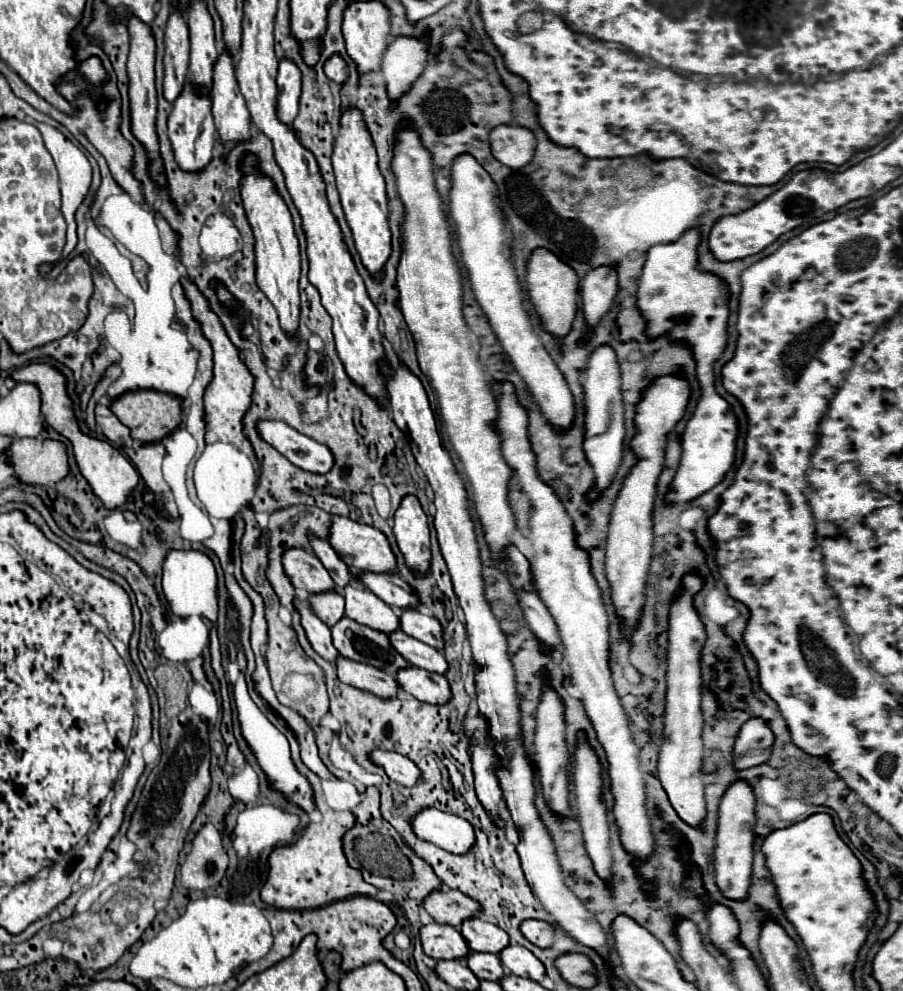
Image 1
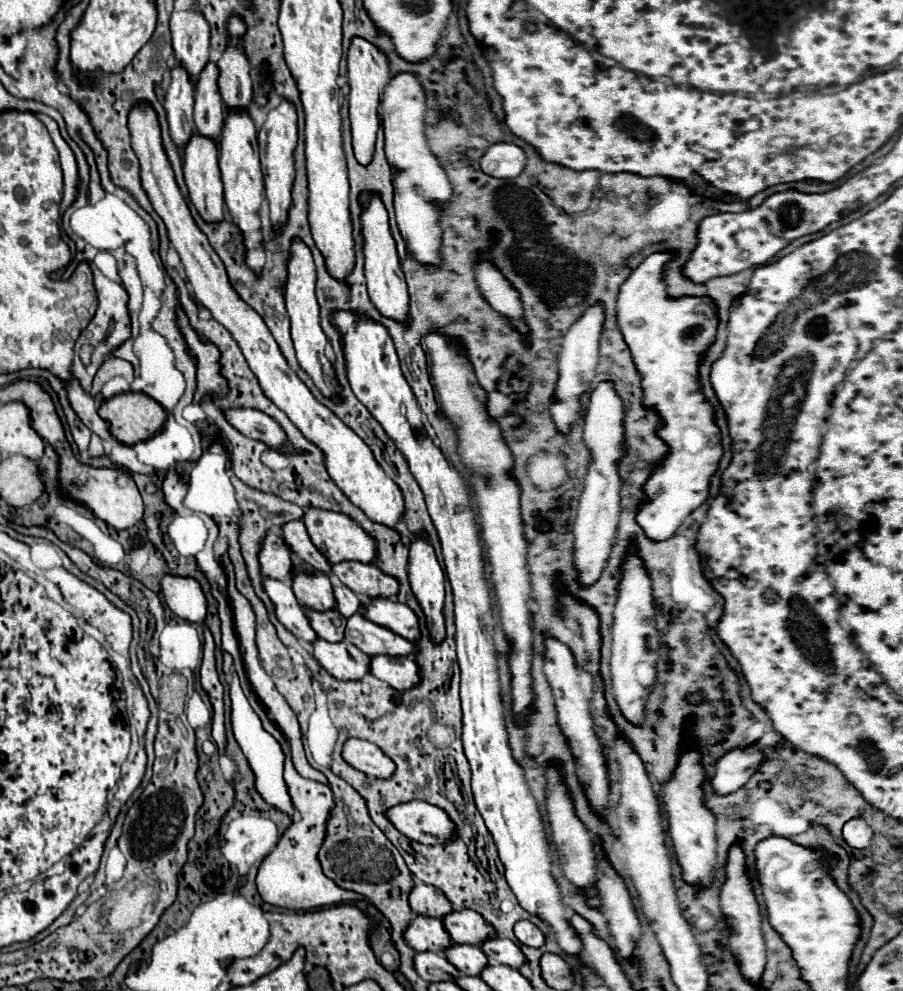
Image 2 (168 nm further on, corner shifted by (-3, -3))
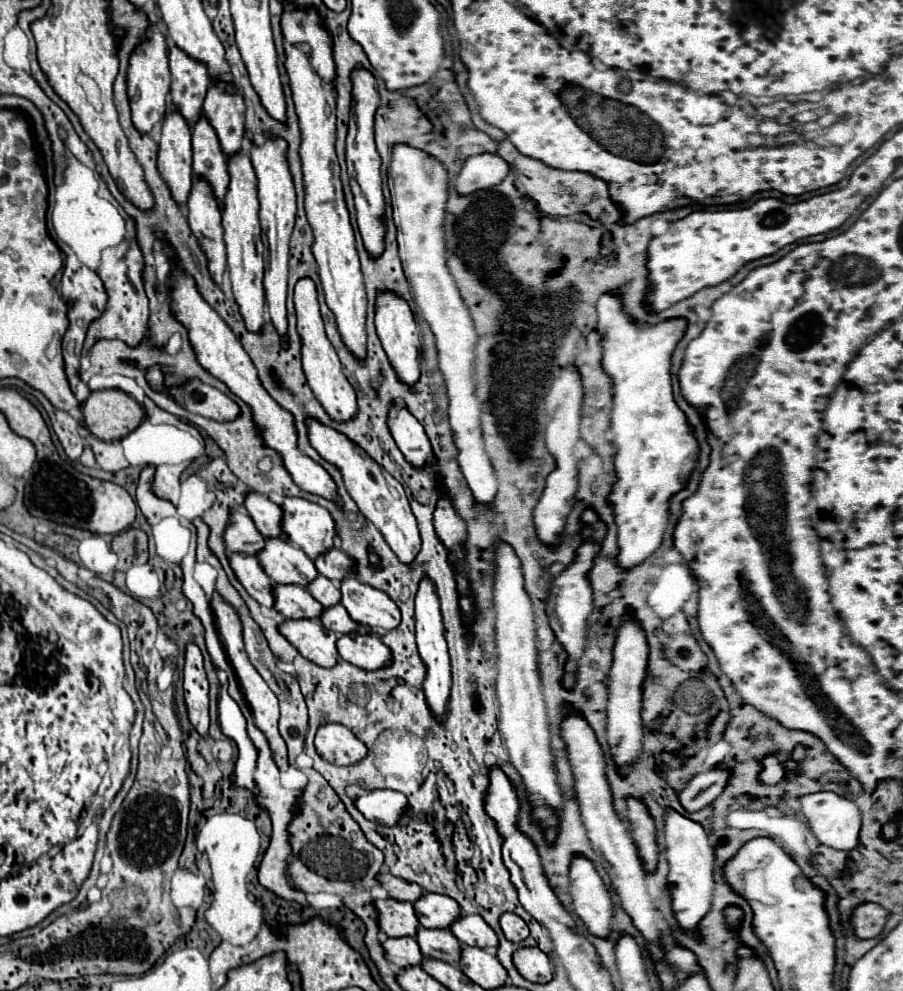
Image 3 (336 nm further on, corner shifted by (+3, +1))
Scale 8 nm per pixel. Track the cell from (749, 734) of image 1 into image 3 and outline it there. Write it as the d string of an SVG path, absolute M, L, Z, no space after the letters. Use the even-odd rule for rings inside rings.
M713 768L707 770L703 774L693 776L687 786L679 792L679 802L687 812L697 812L705 806L709 806L727 786L729 780L729 772L721 770L721 768Z

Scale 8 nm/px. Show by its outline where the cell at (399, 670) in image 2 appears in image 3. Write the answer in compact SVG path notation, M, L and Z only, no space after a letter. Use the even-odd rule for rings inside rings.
M345 634L337 638L337 652L343 660L363 668L377 670L391 662L389 648L377 638L377 634Z

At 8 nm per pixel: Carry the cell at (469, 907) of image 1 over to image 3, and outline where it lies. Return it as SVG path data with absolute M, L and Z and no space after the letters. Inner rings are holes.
M379 872L377 874L377 882L379 886L383 886L387 890L387 894L395 900L407 900L407 902L415 902L421 896L421 888L413 882L407 882L403 878L397 878L389 872Z

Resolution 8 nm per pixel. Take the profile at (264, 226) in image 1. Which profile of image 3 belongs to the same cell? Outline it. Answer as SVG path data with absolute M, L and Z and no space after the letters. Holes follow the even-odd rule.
M301 278L295 286L295 310L297 310L297 330L303 340L303 370L307 376L307 384L313 390L319 404L325 408L325 412L331 416L331 420L337 422L349 422L353 416L357 416L357 396L353 386L347 382L341 362L337 358L335 348L325 336L323 320L319 314L319 302L317 302L317 290L311 278Z

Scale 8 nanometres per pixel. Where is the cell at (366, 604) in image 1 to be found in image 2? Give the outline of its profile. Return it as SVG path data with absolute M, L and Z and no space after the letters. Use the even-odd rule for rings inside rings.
M331 574L331 584L333 584L333 590L335 590L335 600L337 600L337 610L347 618L347 616L353 616L357 612L363 610L363 604L361 600L357 598L355 592L351 592L335 574Z

